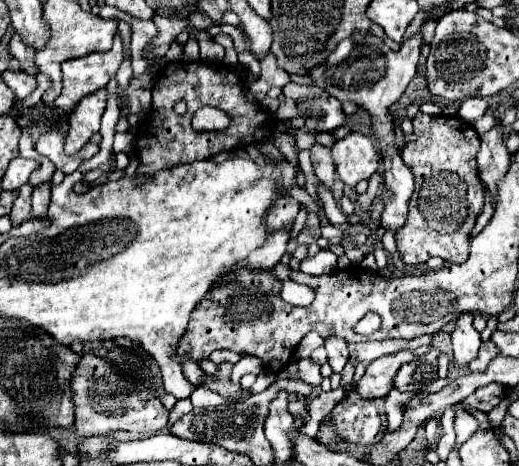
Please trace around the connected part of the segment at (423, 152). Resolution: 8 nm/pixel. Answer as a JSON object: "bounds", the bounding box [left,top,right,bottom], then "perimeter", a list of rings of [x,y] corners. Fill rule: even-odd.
{"bounds":[395,113,485,265],"perimeter":[[[417,113],[413,117],[413,133],[417,135],[417,139],[407,143],[401,151],[403,161],[411,167],[415,175],[415,193],[409,203],[407,223],[395,233],[401,259],[407,265],[425,263],[429,257],[441,257],[447,263],[465,263],[465,259],[469,257],[469,233],[475,225],[477,215],[483,209],[483,199],[485,199],[483,185],[477,179],[477,163],[475,163],[475,155],[479,149],[477,131],[471,123],[465,123],[457,117],[449,115],[429,117],[425,113]]]}

